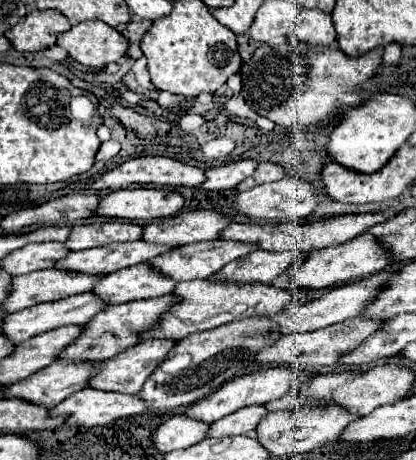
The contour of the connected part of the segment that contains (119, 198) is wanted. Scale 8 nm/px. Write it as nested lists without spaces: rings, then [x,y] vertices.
[[[128,188],[100,198],[96,216],[124,220],[154,220],[180,212],[184,198],[170,188]]]

